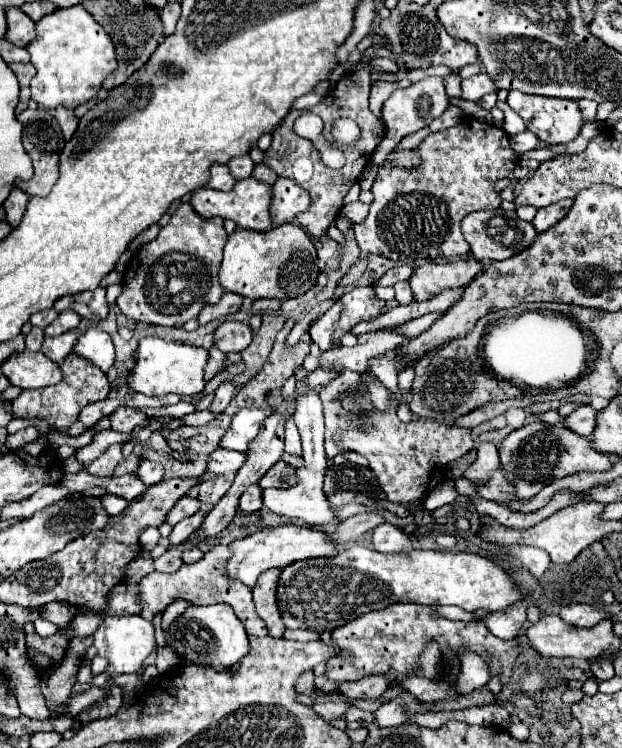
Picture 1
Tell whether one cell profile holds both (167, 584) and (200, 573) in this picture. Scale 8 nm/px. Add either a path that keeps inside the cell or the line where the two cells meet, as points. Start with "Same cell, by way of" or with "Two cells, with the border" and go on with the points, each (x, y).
Same cell, by way of (184, 576)

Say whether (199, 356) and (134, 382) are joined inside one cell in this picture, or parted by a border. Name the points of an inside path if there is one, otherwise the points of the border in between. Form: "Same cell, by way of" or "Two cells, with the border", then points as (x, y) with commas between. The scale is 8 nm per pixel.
Same cell, by way of (179, 356)

